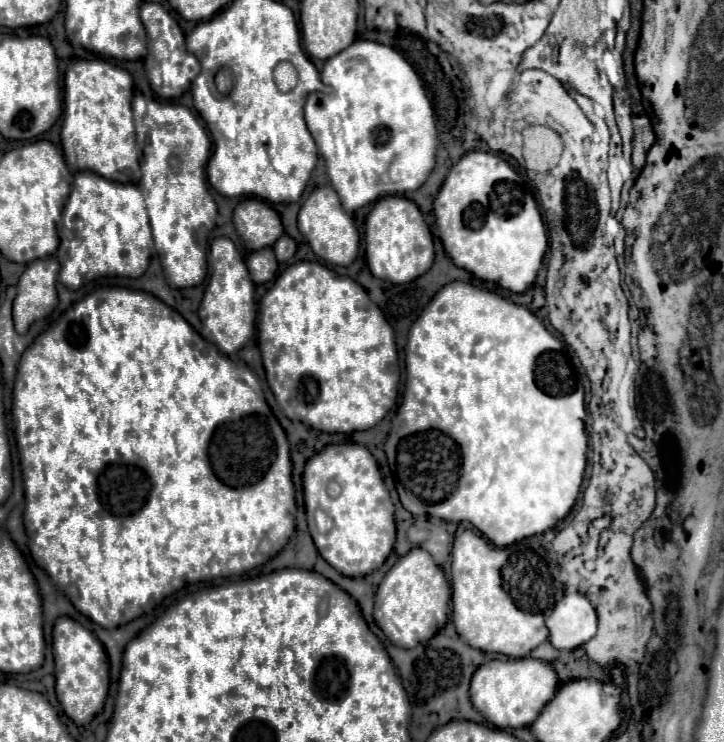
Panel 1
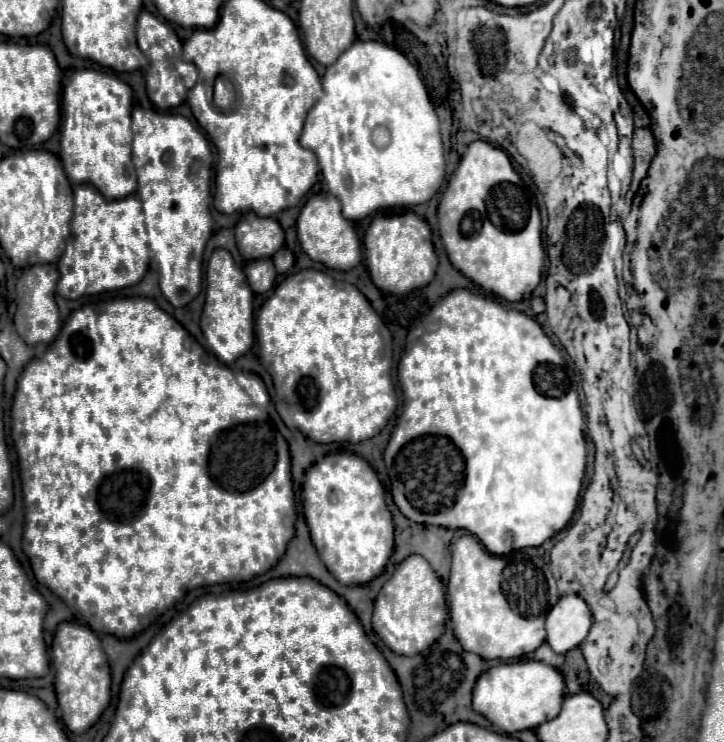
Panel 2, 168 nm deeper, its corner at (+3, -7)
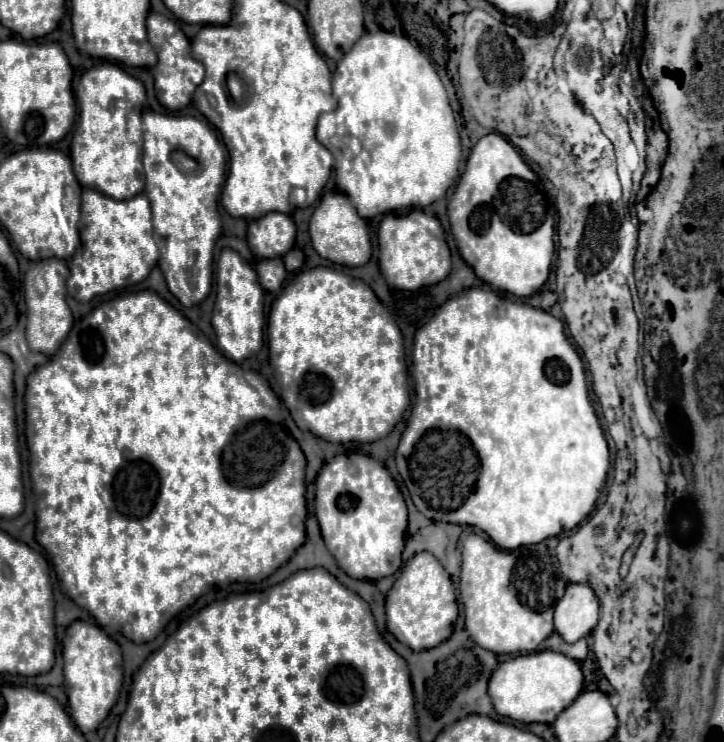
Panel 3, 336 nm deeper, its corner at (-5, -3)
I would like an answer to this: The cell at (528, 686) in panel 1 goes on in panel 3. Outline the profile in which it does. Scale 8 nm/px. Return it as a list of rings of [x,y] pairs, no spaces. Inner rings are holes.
[[[538,651],[530,655],[520,655],[500,663],[488,683],[488,693],[492,697],[494,709],[522,723],[554,723],[554,719],[580,695],[584,675],[580,663],[558,651]]]

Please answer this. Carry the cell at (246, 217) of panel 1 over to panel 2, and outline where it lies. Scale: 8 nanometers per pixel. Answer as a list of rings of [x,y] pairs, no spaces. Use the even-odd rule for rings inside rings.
[[[248,211],[234,227],[236,243],[244,259],[272,257],[284,245],[284,231],[272,217],[258,217]]]

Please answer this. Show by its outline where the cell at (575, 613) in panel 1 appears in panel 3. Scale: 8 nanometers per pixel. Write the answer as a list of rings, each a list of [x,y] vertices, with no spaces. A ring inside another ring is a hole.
[[[570,583],[566,587],[566,595],[558,601],[558,607],[554,607],[554,627],[564,641],[576,643],[578,639],[592,633],[592,629],[598,623],[598,613],[600,613],[600,605],[592,587],[588,583]]]

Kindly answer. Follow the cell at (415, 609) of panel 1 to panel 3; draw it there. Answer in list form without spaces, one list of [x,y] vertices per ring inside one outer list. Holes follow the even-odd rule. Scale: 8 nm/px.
[[[426,551],[416,553],[404,565],[400,577],[394,581],[392,589],[386,595],[386,625],[388,625],[388,631],[400,643],[408,645],[410,649],[422,651],[422,649],[430,649],[430,647],[436,647],[438,643],[446,641],[452,635],[456,619],[458,619],[458,603],[456,603],[456,593],[454,593],[454,585],[450,581],[450,575],[444,571],[440,561],[432,553],[426,553]]]

